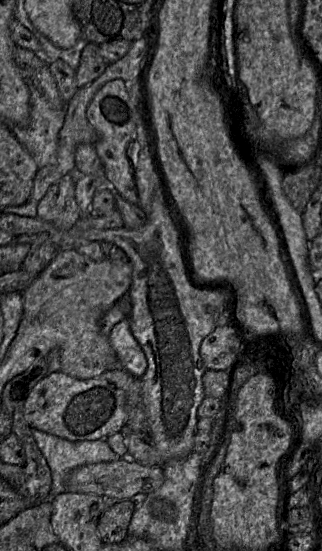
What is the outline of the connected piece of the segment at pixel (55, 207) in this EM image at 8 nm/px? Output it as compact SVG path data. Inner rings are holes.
M68 173L54 183L38 202L37 217L61 230L70 229L81 217L75 199L75 177Z

